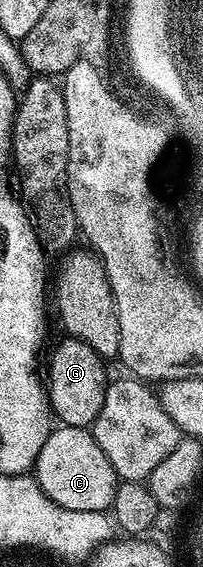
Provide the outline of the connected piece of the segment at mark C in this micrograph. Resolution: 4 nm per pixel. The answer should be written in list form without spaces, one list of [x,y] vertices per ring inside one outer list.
[[[59,424],[51,428],[44,447],[40,447],[40,455],[34,461],[33,476],[37,477],[38,485],[60,507],[68,507],[68,511],[100,511],[107,512],[114,504],[114,496],[120,484],[118,472],[108,463],[108,455],[100,451],[100,443],[96,443],[93,432],[89,428],[81,429],[71,425]]]

